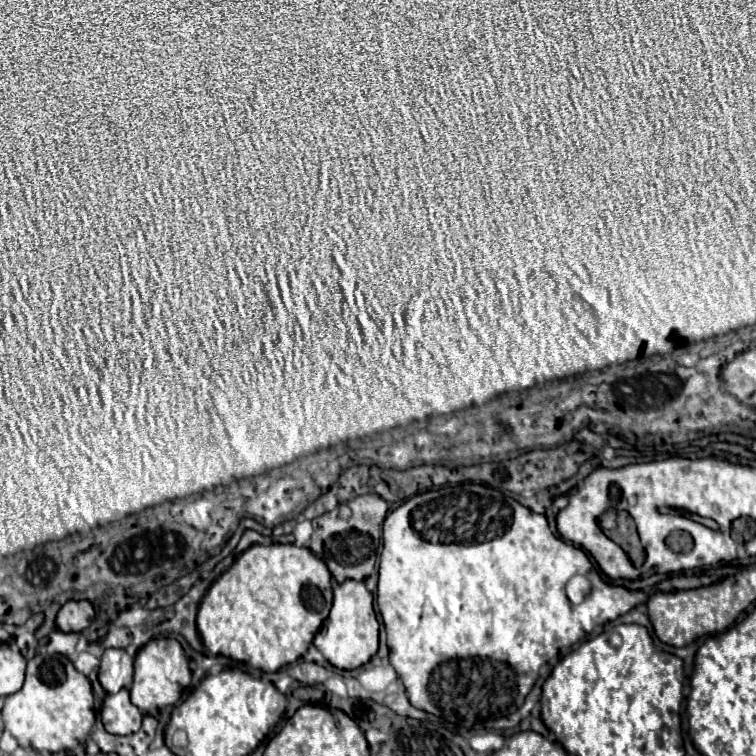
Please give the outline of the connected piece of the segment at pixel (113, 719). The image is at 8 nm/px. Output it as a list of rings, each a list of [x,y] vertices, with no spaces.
[[[122,689],[120,693],[106,695],[100,717],[102,717],[102,723],[108,733],[130,735],[140,729],[144,715],[140,713],[140,709],[136,705],[132,705],[128,689]]]

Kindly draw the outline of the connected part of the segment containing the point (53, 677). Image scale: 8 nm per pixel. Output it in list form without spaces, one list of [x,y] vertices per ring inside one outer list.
[[[38,653],[28,661],[24,687],[4,699],[2,719],[20,747],[50,753],[70,751],[86,743],[92,731],[97,716],[94,702],[90,681],[74,669],[72,661],[62,655]]]

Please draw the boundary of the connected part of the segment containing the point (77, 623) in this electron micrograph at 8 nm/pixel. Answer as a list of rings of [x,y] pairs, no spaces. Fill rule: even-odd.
[[[68,601],[62,605],[56,617],[56,625],[62,631],[74,631],[80,633],[84,631],[94,619],[94,609],[90,601]]]

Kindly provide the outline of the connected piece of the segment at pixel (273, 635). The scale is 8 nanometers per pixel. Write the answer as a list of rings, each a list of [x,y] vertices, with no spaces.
[[[282,543],[252,545],[204,595],[196,619],[200,639],[214,655],[224,655],[266,673],[274,673],[280,667],[298,661],[308,651],[332,607],[330,583],[332,575],[328,573],[328,567],[306,547]]]

